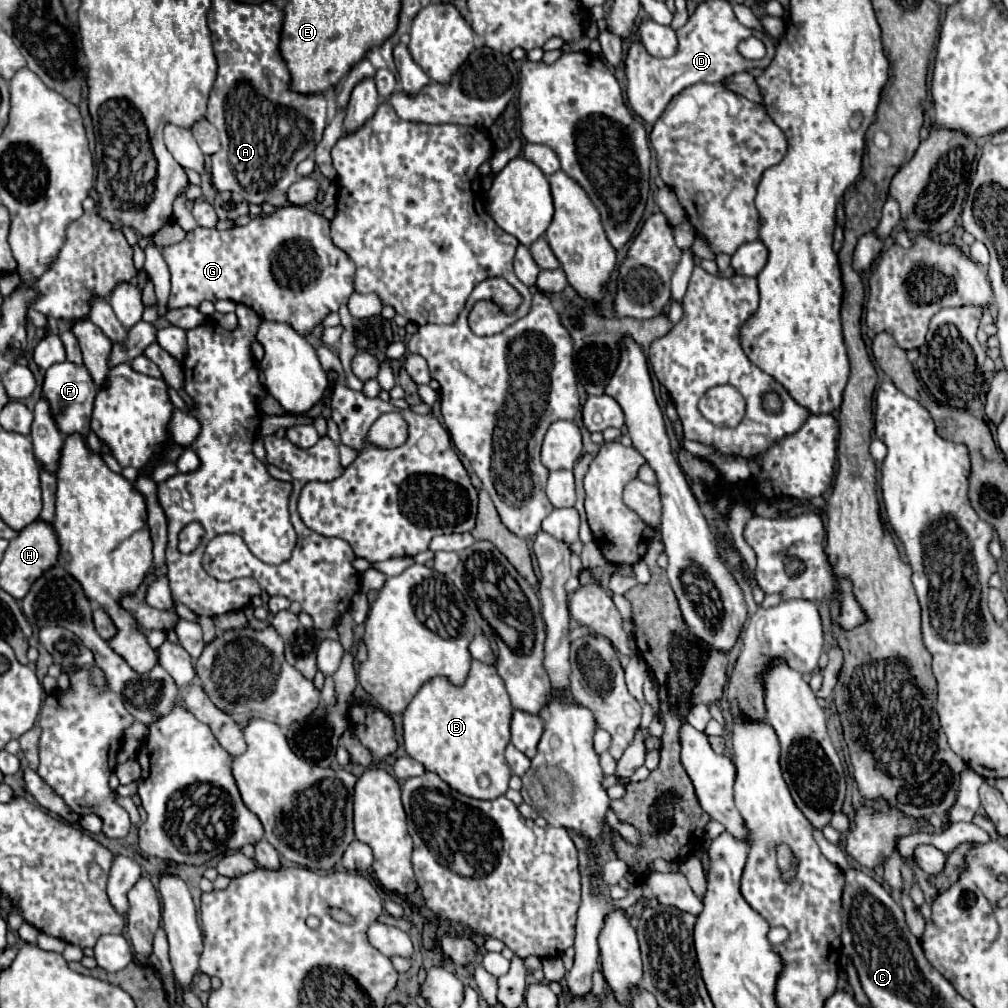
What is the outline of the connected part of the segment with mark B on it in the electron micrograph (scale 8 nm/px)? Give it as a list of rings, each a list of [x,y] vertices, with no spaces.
[[[472,661],[470,675],[462,687],[452,685],[444,677],[434,677],[428,681],[418,695],[412,699],[404,711],[404,747],[406,753],[420,761],[426,771],[436,773],[444,779],[454,791],[474,797],[474,799],[496,799],[508,791],[510,767],[504,759],[504,749],[510,743],[510,721],[512,721],[512,703],[506,695],[502,677],[496,673],[496,667]]]

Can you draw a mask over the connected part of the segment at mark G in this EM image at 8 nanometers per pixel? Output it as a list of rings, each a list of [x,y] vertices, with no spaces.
[[[286,205],[286,207],[278,207],[272,215],[258,215],[258,217],[252,217],[248,225],[244,227],[230,227],[226,231],[220,231],[220,229],[206,229],[206,227],[196,227],[194,231],[190,231],[184,241],[176,243],[176,245],[170,245],[170,247],[164,247],[162,249],[162,255],[164,255],[164,261],[168,263],[170,267],[170,275],[172,275],[172,291],[170,291],[170,301],[168,301],[168,309],[180,309],[180,307],[188,307],[188,305],[194,305],[198,307],[204,299],[208,301],[218,301],[218,299],[230,299],[234,303],[242,303],[250,309],[254,309],[262,319],[268,319],[268,321],[284,321],[284,323],[290,323],[300,335],[310,335],[314,325],[318,325],[328,313],[332,311],[338,311],[340,305],[348,303],[348,297],[354,293],[354,263],[350,261],[350,257],[338,249],[332,239],[330,239],[330,223],[326,217],[322,215],[314,215],[312,209],[308,207],[300,207],[300,205]]]

